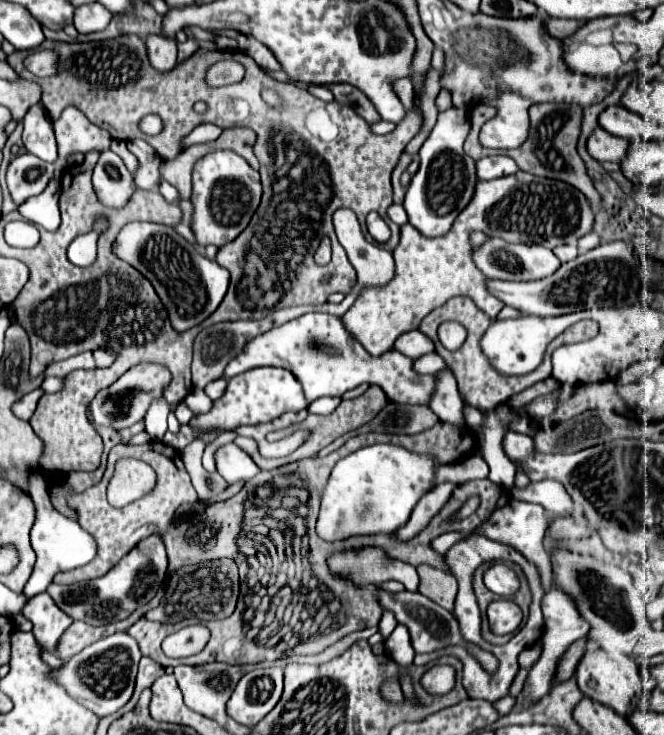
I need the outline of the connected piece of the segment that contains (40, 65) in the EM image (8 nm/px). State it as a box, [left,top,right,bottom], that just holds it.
[25,51,57,77]

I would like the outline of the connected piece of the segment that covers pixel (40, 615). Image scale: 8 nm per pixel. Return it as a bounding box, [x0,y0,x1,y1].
[23,593,73,651]

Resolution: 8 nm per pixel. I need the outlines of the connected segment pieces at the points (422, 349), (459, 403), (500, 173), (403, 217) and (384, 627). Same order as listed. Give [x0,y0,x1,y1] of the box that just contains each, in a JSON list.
[[393,329,433,359],[429,371,465,429],[477,155,519,181],[387,205,409,225],[378,611,398,639]]

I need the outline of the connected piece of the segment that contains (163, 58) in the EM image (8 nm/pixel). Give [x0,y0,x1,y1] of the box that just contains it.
[145,35,177,73]

